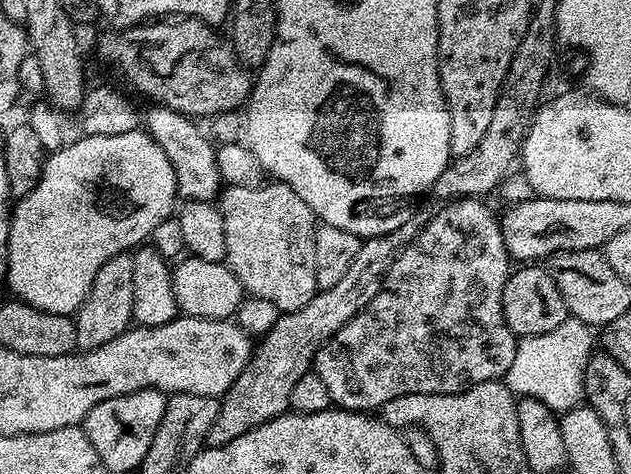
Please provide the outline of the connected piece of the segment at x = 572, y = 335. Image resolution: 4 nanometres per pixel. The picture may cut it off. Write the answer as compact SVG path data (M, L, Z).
M569 315L554 331L546 335L522 337L517 340L514 363L510 363L506 384L517 398L533 397L553 411L573 409L584 397L584 368L592 350L593 330L577 317Z

